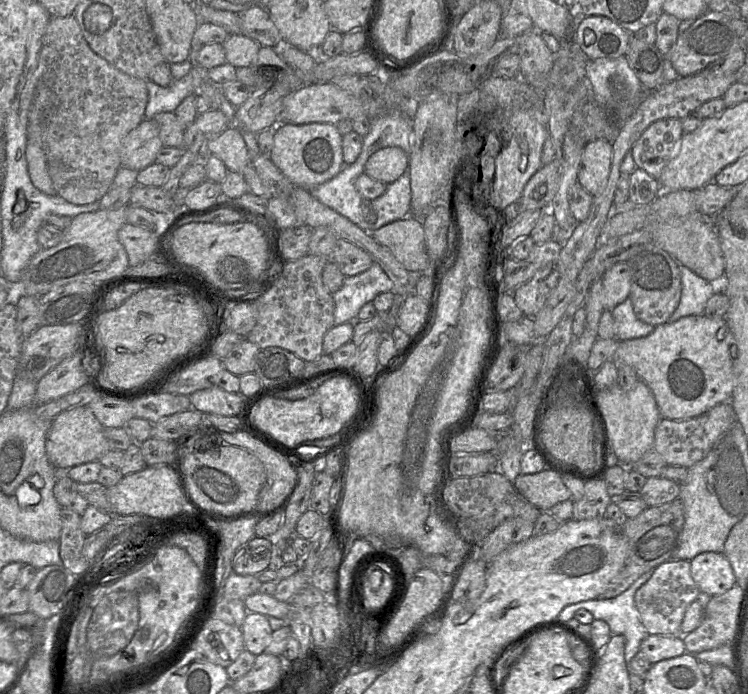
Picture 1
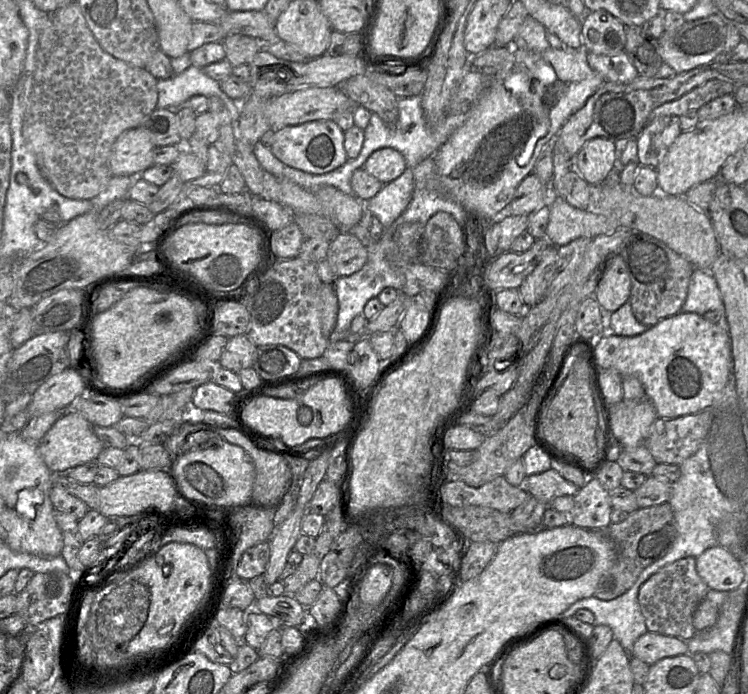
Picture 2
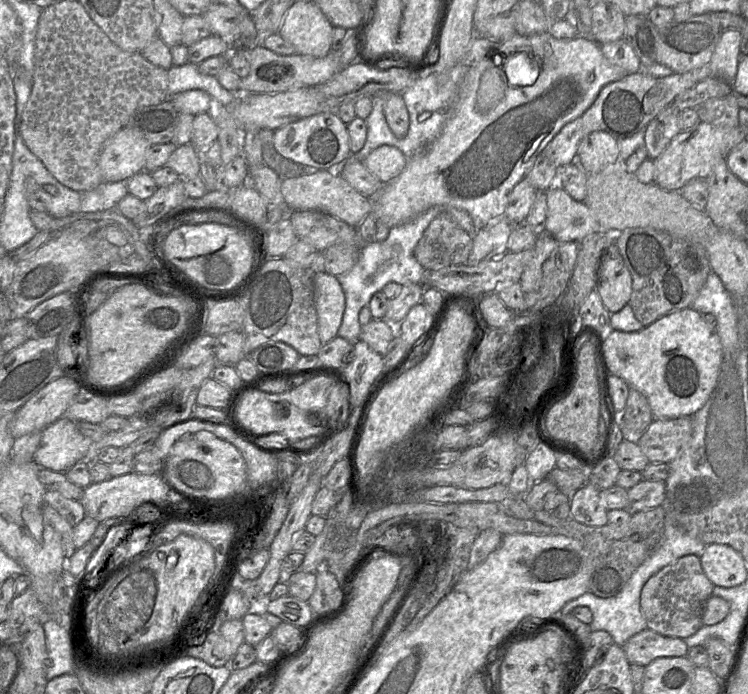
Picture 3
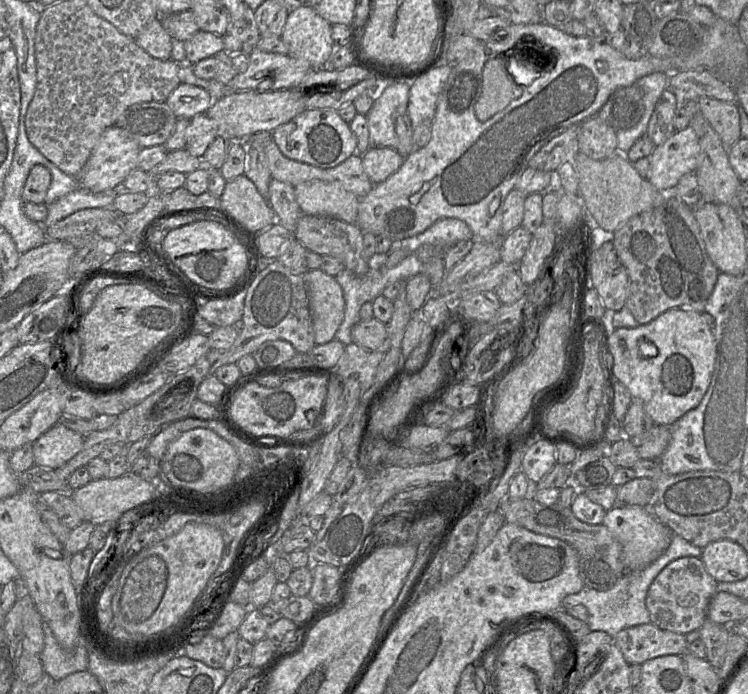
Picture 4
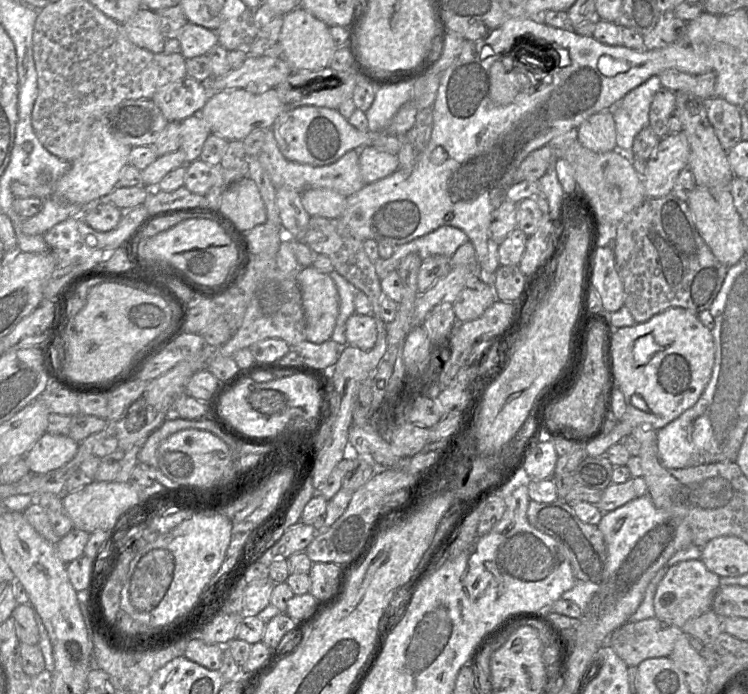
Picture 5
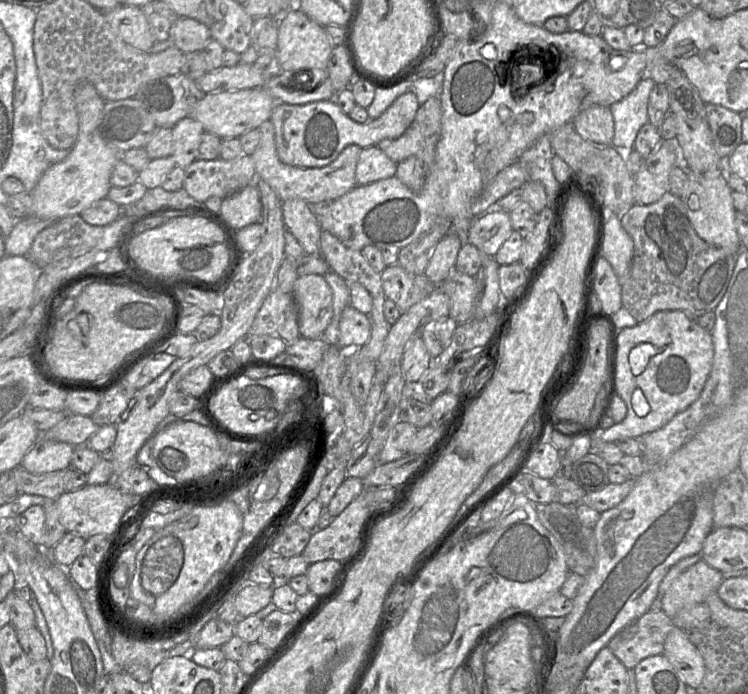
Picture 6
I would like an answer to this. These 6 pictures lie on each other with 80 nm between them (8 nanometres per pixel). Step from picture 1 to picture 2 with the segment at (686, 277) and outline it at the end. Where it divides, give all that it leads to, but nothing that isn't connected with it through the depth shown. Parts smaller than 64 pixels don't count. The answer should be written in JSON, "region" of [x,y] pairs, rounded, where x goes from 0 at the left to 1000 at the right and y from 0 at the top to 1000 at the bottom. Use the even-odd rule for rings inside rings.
{"region":[[[929,388],[924,396],[918,427],[909,448],[940,454],[948,447],[961,451],[963,461],[959,468],[973,478],[969,444],[955,396],[949,388]]]}

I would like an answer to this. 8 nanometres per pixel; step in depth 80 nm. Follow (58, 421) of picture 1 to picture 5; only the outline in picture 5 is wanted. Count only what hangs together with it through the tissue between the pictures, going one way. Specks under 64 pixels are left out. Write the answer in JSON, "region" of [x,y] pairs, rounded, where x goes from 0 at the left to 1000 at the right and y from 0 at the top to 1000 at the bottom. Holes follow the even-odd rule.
{"region":[[[57,625],[33,654],[39,679],[61,683],[91,667],[103,653],[106,637],[91,627]]]}

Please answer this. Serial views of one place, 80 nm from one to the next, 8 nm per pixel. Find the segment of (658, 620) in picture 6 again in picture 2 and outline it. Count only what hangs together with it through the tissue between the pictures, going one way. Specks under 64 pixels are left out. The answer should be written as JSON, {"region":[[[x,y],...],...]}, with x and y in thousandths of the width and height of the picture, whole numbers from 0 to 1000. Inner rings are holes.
{"region":[[[865,909],[849,924],[844,947],[853,948],[869,960],[885,948],[917,941],[920,941],[918,924]]]}

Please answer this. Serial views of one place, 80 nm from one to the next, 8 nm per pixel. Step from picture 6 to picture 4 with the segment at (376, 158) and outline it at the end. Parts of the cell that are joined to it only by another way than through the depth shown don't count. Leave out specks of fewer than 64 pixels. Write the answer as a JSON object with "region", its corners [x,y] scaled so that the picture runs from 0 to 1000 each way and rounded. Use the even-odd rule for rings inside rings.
{"region":[[[495,212],[484,223],[485,244],[499,265],[519,258],[540,231],[541,225],[523,212]]]}

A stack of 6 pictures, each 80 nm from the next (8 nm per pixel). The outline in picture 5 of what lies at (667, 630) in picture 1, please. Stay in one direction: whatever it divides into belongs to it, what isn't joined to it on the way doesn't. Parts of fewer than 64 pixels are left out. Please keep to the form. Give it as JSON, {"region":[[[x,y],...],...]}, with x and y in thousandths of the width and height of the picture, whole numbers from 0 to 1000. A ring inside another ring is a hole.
{"region":[[[937,805],[910,808],[897,816],[881,839],[873,862],[876,889],[910,905],[917,895],[952,878],[963,846],[963,831],[948,823]]]}

